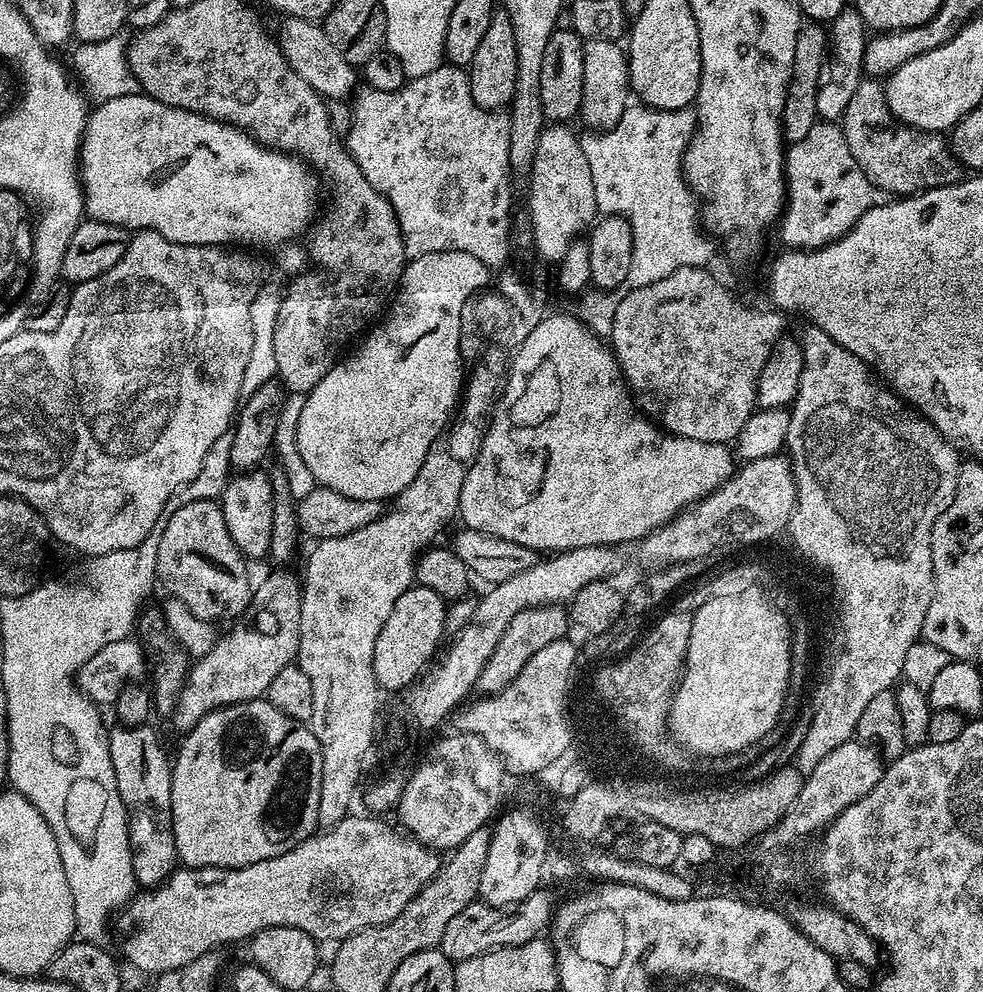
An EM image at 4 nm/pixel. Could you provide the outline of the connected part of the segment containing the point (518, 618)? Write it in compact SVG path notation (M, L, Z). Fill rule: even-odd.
M539 604L536 608L527 608L514 614L498 646L494 646L494 654L490 654L490 662L486 662L476 683L475 691L480 694L502 691L510 682L514 682L522 666L526 666L526 662L530 662L530 658L534 658L538 650L550 646L550 642L565 639L569 635L568 628L570 629L570 617L567 607L559 604Z

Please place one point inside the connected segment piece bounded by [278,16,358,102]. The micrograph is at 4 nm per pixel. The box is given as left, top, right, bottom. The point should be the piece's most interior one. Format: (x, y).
(312, 56)

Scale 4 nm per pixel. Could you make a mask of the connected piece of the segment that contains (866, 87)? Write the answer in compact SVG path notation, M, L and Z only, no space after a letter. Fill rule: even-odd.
M864 78L850 100L850 104L846 106L842 127L846 146L850 146L850 154L854 154L854 162L862 166L862 174L866 174L870 182L874 182L874 186L891 192L893 197L903 198L938 186L956 184L962 179L962 165L953 154L951 143L941 133L907 126L896 126L896 129L884 128L888 120L890 121L890 113L888 104L884 100L884 84L876 78Z

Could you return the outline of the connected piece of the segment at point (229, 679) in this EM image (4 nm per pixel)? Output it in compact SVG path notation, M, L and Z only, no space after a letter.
M272 572L268 580L255 585L252 602L237 628L221 635L210 654L191 665L188 681L180 691L170 719L180 734L187 734L196 723L215 708L259 700L267 693L270 682L286 665L296 660L300 645L301 581L292 572Z

